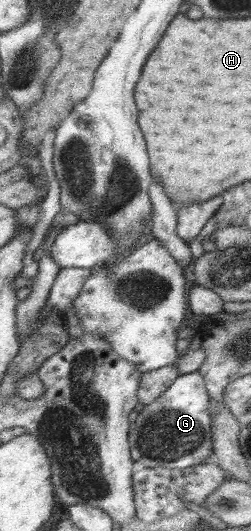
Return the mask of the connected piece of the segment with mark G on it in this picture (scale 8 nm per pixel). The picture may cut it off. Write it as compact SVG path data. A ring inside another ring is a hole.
M197 372L179 375L152 403L137 408L138 416L129 426L127 441L133 462L140 462L146 468L176 468L206 463L213 456L210 398L205 390L204 380Z

